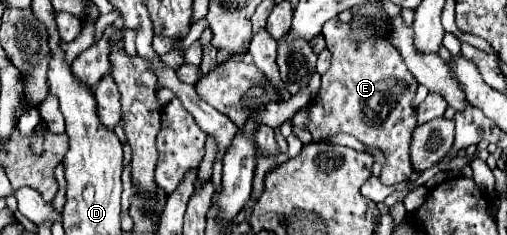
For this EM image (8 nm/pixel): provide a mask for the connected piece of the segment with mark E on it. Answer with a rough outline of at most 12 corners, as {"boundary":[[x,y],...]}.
{"boundary":[[322,26],[332,64],[308,104],[312,142],[382,150],[380,182],[412,174],[418,82],[382,38]]}

